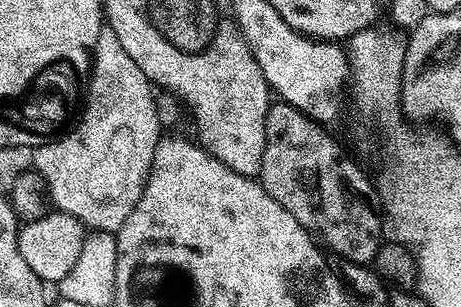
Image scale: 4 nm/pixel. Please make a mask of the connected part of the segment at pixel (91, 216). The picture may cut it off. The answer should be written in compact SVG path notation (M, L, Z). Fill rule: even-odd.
M104 25L101 26L98 41L90 55L90 78L82 121L78 121L70 134L35 148L31 152L31 166L46 181L55 210L72 214L85 228L100 233L115 233L126 221L126 217L130 217L134 205L138 205L142 197L154 161L154 149L160 144L161 138L154 85L146 77L146 73L142 73L142 69L134 65L130 53L122 49L114 29Z

